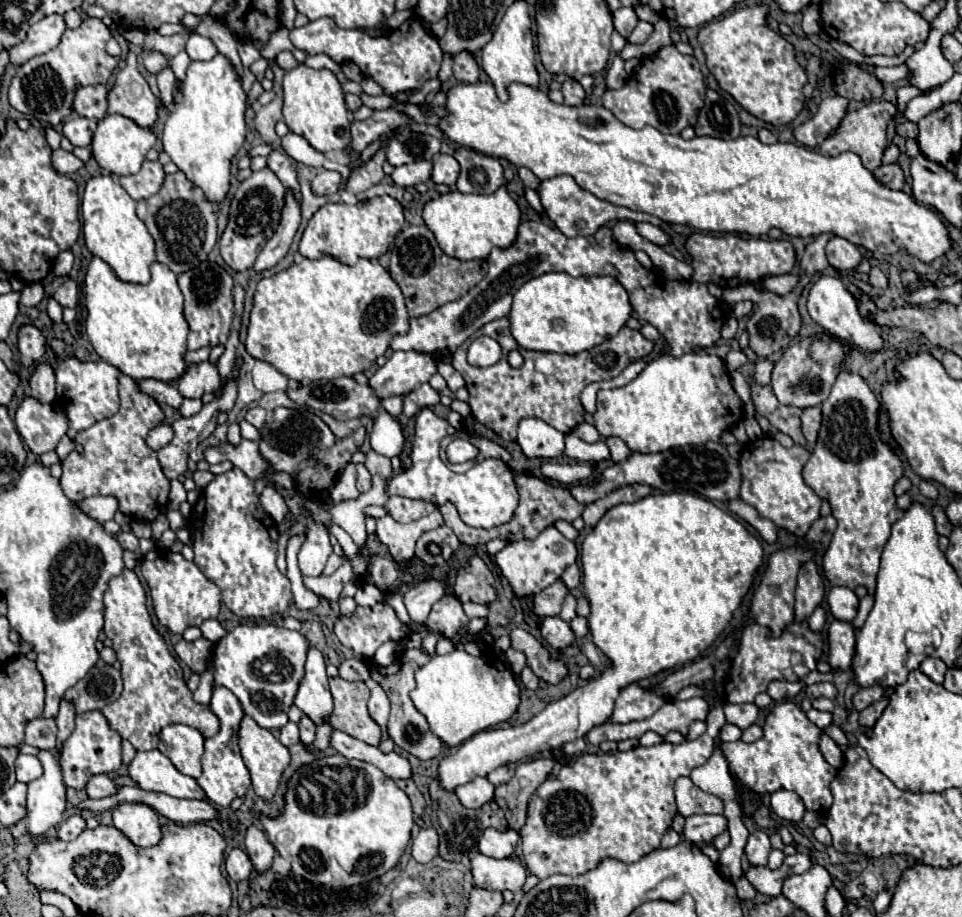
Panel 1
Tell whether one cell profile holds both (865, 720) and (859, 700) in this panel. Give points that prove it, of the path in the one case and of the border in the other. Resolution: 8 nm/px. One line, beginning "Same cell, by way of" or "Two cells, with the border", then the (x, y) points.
Two cells, with the border (859, 713), (862, 710), (865, 710), (868, 706), (870, 706), (870, 704), (883, 700), (885, 698), (885, 695), (889, 694)

